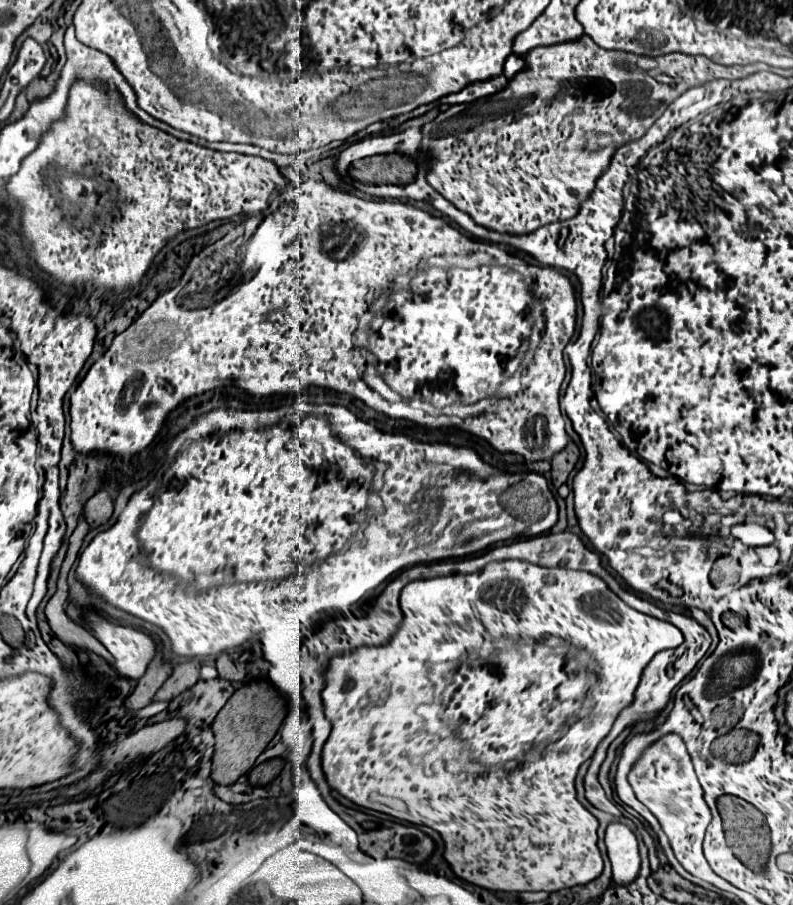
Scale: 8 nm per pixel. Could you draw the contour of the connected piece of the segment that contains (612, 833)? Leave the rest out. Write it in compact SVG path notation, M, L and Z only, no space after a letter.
M619 822L609 824L605 834L605 846L609 852L609 860L613 864L613 882L629 884L639 874L639 850L635 834Z

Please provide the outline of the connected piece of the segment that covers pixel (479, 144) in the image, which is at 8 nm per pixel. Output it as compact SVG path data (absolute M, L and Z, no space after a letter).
M583 34L579 40L571 40L571 42L563 42L563 44L551 44L551 46L543 46L543 48L535 48L533 52L527 54L527 68L523 68L523 72L517 72L517 76L497 94L479 98L477 102L467 102L467 104L455 104L449 110L441 112L435 120L427 122L421 126L421 154L427 158L427 170L425 170L425 180L427 184L439 192L445 200L449 200L455 208L459 208L461 212L467 212L475 224L483 226L483 228L491 228L493 232L511 232L511 234L525 234L525 232L535 232L535 228L541 228L545 224L551 222L561 222L561 220L569 220L571 216L575 216L579 212L579 204L583 204L583 200L587 200L587 196L591 196L597 178L609 168L611 164L611 156L625 144L631 140L639 140L649 128L651 124L663 114L661 108L669 106L673 100L677 100L685 90L705 84L709 80L715 78L727 78L727 80L735 80L735 78L745 78L753 72L772 70L769 64L732 64L731 66L721 66L715 64L703 56L683 56L681 52L673 52L667 56L659 56L653 58L655 66L653 68L641 68L637 64L639 56L629 54L629 52L619 52L619 50L603 50L599 46L595 46L595 42Z

